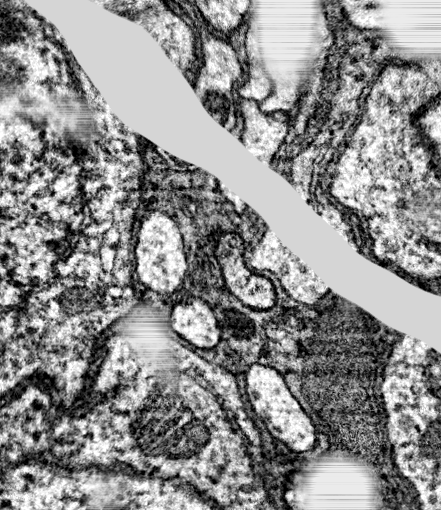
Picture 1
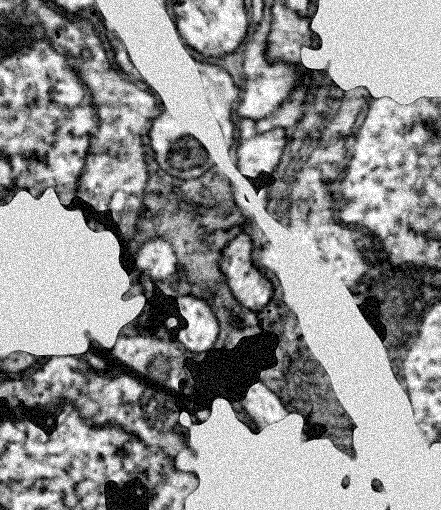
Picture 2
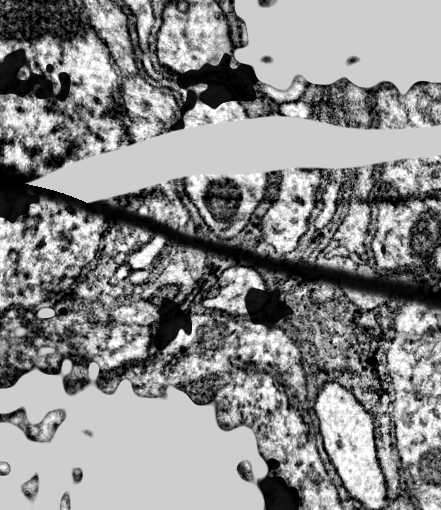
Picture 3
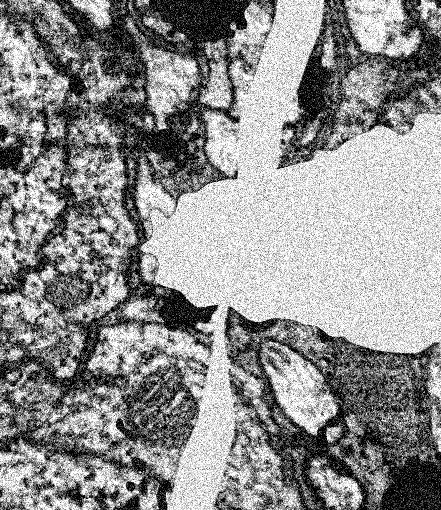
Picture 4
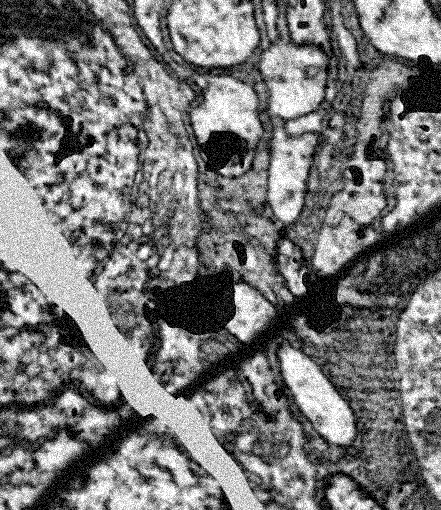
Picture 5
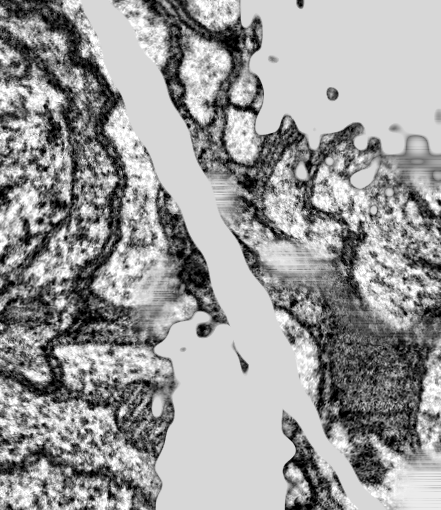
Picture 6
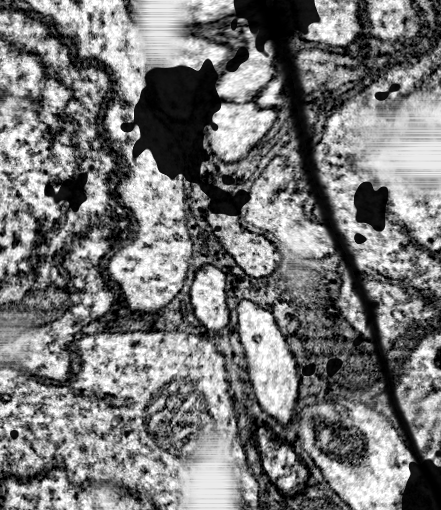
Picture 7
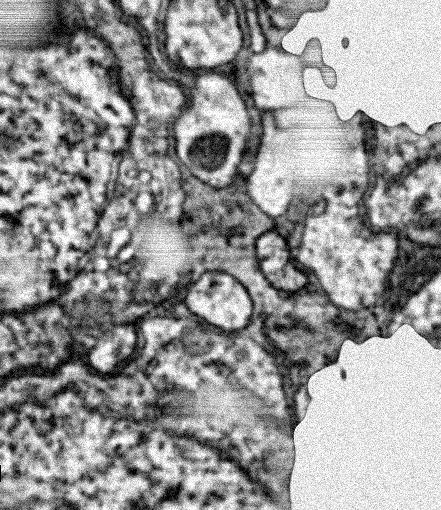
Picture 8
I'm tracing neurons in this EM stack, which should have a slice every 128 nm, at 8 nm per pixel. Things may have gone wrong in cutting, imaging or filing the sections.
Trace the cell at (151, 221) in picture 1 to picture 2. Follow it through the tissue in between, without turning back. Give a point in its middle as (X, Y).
(156, 258)

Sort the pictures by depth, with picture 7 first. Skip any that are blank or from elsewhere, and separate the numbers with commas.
7, 6, 4, 1, 2, 5, 8, 3

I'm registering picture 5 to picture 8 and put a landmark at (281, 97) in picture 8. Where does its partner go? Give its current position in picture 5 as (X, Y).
(303, 102)

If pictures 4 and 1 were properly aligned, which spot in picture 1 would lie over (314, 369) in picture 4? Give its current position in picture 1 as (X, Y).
(281, 379)

